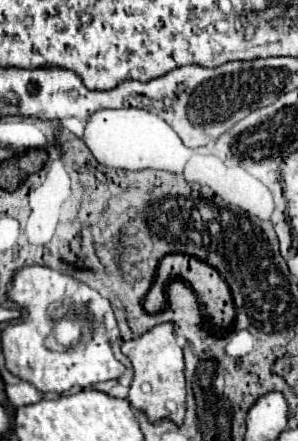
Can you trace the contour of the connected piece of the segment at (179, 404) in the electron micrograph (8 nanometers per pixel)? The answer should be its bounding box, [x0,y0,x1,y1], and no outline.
[122,323,186,425]

